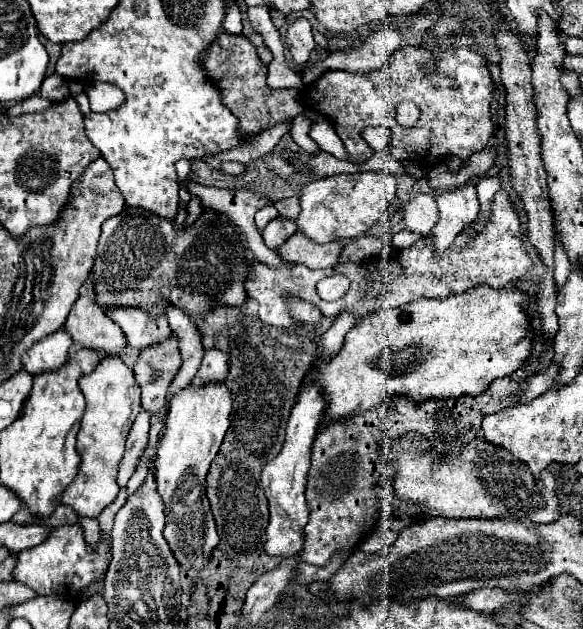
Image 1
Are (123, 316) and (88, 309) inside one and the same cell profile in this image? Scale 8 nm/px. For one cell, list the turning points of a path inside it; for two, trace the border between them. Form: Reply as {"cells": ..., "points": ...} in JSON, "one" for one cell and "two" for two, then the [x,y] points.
{"cells":"two","points":[[104,308],[105,313],[123,330],[128,341],[125,353],[119,356]]}

